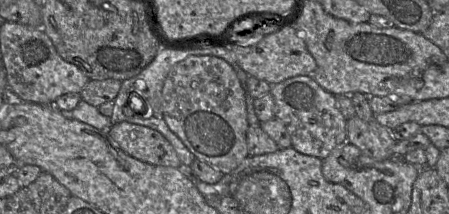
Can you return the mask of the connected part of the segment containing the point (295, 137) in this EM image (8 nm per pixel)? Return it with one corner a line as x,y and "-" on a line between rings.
297,76
271,85
275,117
285,125
292,145
299,153
321,160
347,142
346,120
336,105
336,97
324,90
311,76

